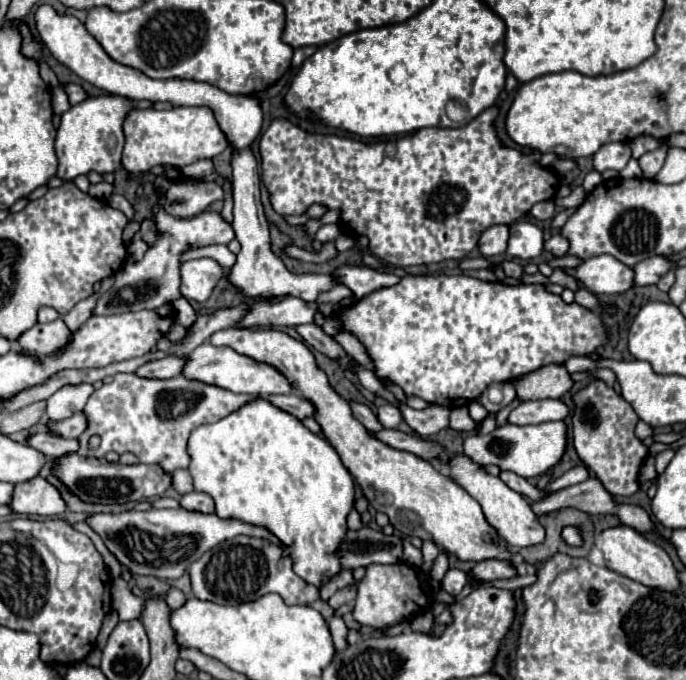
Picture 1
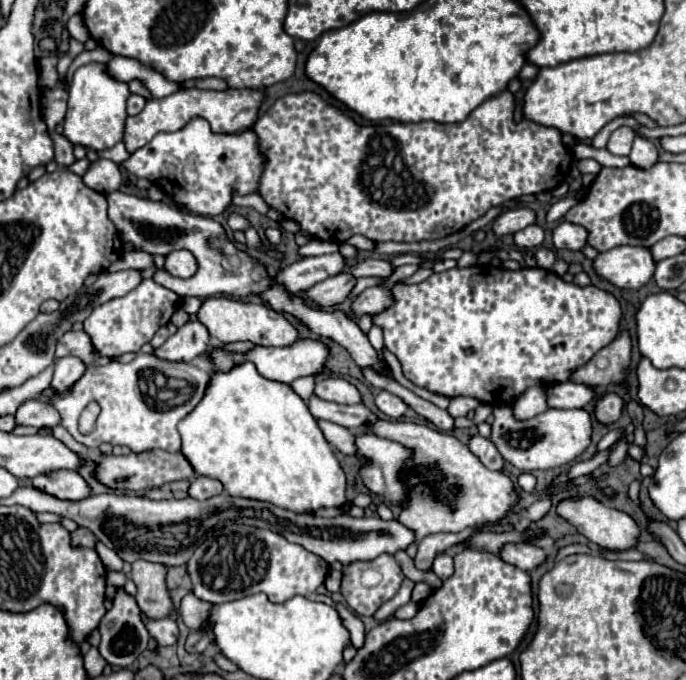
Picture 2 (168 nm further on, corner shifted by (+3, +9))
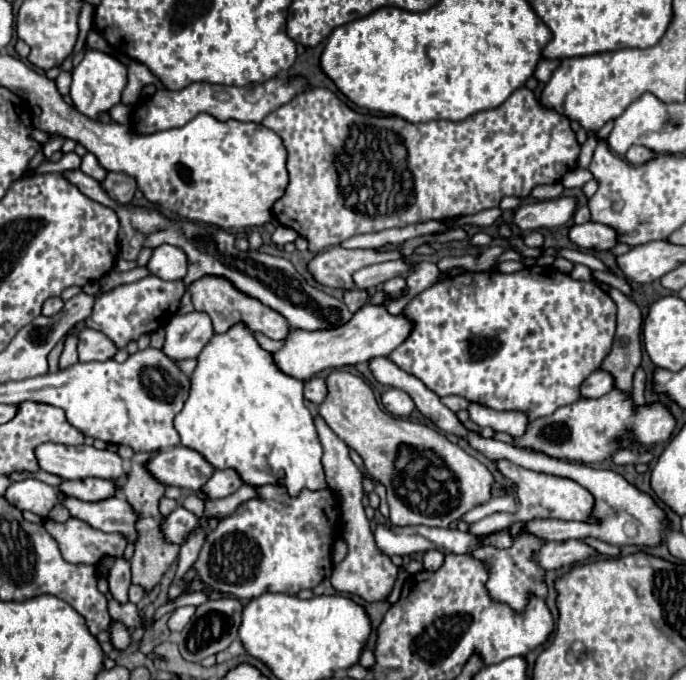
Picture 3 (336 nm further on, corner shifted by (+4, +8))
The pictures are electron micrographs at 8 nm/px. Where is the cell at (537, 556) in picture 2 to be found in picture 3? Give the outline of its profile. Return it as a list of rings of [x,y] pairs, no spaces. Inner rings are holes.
[[[548,541],[542,545],[542,549],[534,555],[538,565],[544,569],[558,569],[566,565],[576,565],[582,563],[590,557],[598,555],[598,551],[584,541]]]

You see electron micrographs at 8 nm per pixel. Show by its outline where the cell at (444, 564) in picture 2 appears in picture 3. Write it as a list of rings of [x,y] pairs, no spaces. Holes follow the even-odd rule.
[[[434,549],[432,551],[426,551],[424,557],[422,557],[422,565],[424,565],[426,571],[438,569],[442,565],[442,561],[444,561],[444,555],[440,551],[434,551]]]

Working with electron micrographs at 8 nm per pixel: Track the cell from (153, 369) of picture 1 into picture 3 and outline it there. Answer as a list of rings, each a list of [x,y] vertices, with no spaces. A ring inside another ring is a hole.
[[[204,311],[174,315],[164,329],[166,329],[166,343],[162,351],[170,359],[198,357],[198,353],[214,335],[212,321]]]

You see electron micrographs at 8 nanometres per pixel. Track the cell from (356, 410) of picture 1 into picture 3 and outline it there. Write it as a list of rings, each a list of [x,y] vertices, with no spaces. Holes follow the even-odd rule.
[[[320,375],[304,381],[304,397],[316,405],[320,405],[326,397],[326,383]]]

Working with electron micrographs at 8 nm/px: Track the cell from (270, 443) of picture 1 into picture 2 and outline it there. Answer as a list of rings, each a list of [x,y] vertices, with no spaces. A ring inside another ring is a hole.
[[[251,362],[225,374],[213,372],[205,398],[179,422],[179,434],[183,440],[181,452],[193,466],[195,474],[219,480],[223,492],[229,496],[269,502],[295,514],[313,514],[319,508],[347,502],[347,476],[319,430],[317,420],[307,412],[307,404],[287,384],[263,378]]]

